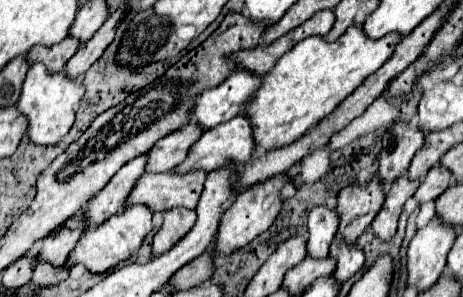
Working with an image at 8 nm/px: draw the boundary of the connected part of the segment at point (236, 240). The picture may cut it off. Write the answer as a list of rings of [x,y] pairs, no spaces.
[[[283,174],[283,176],[271,176],[265,182],[253,184],[247,190],[243,190],[241,194],[237,194],[235,202],[231,204],[231,208],[221,218],[221,226],[219,226],[219,232],[215,236],[215,256],[231,254],[233,250],[249,244],[255,236],[259,236],[261,232],[265,232],[275,222],[277,214],[281,212],[281,206],[283,206],[281,188],[285,184],[289,184],[289,182],[293,182],[293,178],[289,178],[287,174]]]

